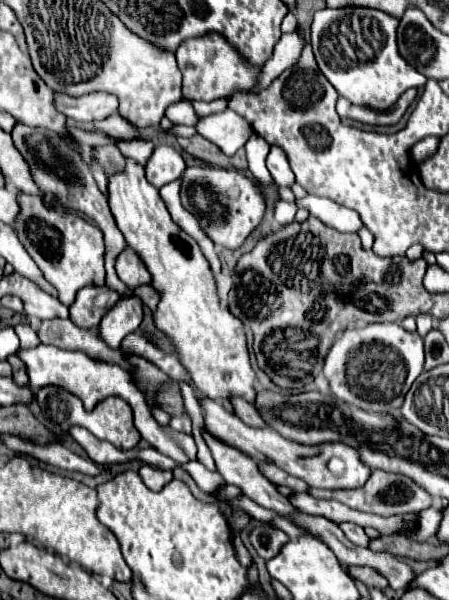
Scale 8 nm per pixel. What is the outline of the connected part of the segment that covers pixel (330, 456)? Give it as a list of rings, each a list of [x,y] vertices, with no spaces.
[[[202,397],[202,409],[206,411],[206,415],[204,415],[206,429],[212,431],[212,435],[216,435],[224,443],[230,443],[236,449],[244,451],[254,461],[268,461],[268,463],[278,465],[286,473],[290,473],[298,479],[304,479],[310,487],[318,487],[318,489],[354,489],[354,487],[362,487],[366,483],[366,479],[370,477],[370,469],[366,465],[362,465],[356,449],[352,449],[344,443],[322,443],[322,445],[316,445],[316,447],[308,447],[308,445],[302,445],[302,443],[292,443],[292,441],[276,435],[276,431],[272,431],[272,427],[262,427],[262,429],[248,427],[244,421],[240,421],[232,413],[230,403],[212,401],[208,397]]]

